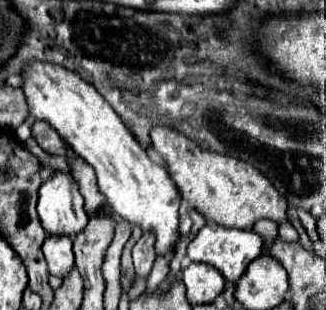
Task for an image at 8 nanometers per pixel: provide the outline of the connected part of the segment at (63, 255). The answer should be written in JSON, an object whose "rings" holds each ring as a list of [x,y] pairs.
{"rings":[[[48,236],[42,252],[48,262],[48,272],[52,276],[66,278],[70,270],[74,268],[74,252],[72,252],[72,240],[58,240],[58,236]]]}

